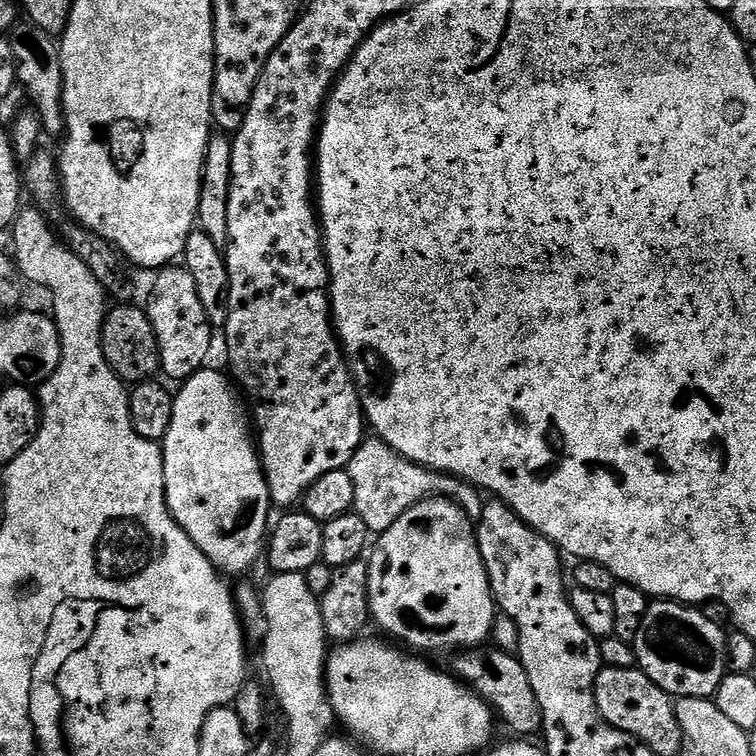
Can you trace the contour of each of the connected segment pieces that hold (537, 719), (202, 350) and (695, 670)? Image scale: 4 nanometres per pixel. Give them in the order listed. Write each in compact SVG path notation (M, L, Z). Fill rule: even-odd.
M477 646L465 648L451 653L451 671L463 680L472 691L488 703L497 717L504 719L508 728L517 732L517 737L532 738L544 727L542 710L538 706L538 698L534 694L534 686L530 686L530 678L526 678L526 670L522 662L511 652L503 652L495 646Z
M165 266L159 269L155 276L156 281L152 284L152 297L149 298L148 304L146 303L146 311L154 326L154 334L160 351L160 366L163 375L169 376L169 378L167 377L169 381L183 382L209 363L208 355L212 352L212 328L214 328L214 324L208 319L208 315L202 306L202 300L198 298L194 278L190 278L187 268Z
M660 598L649 603L646 618L642 618L642 626L638 626L638 634L634 641L636 663L651 683L657 684L661 692L666 692L673 698L682 696L715 697L718 686L726 675L725 629L720 629L710 617L703 616L700 612L703 611L699 607Z

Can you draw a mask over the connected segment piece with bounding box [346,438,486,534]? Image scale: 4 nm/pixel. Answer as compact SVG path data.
M379 438L365 439L354 458L350 458L346 470L350 474L350 482L354 482L354 511L362 518L362 522L366 522L368 531L372 534L390 530L390 526L394 526L403 512L423 500L452 500L473 522L480 519L486 503L481 489L475 488L467 480L447 476L445 472L435 472L433 468L423 468L420 464L399 456L385 440Z

